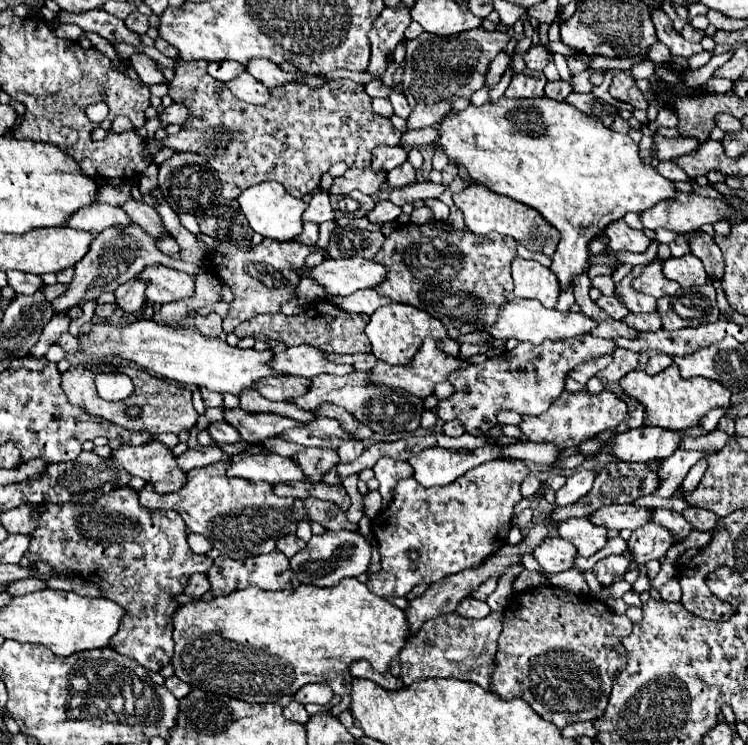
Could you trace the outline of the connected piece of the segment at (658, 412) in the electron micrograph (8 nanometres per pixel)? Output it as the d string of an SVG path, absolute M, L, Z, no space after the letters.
M670 365L658 375L648 375L644 369L634 369L620 379L620 387L626 395L634 397L644 405L644 413L646 413L644 425L660 425L672 429L694 427L700 415L706 415L708 411L712 411L712 407L728 405L730 399L730 391L724 385L704 377L682 379L676 365Z

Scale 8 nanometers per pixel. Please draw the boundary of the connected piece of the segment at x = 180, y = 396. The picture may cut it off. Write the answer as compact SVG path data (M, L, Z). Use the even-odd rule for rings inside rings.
M120 367L120 371L126 373L134 383L134 393L128 399L124 399L124 403L126 407L128 405L142 407L142 417L138 419L140 429L148 429L150 433L174 433L174 435L186 429L192 431L192 427L198 421L198 415L192 407L192 391L188 387L180 387L180 383L168 383L168 381L156 379L154 375L148 375L146 371L132 369L132 367L124 367L124 369Z

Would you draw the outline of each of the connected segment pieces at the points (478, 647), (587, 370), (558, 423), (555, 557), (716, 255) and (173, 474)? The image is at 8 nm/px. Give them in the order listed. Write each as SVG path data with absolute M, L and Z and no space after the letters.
M492 611L484 619L466 619L458 613L440 615L440 619L430 619L424 627L408 639L408 645L400 651L402 671L400 677L404 685L428 677L456 677L462 681L472 681L484 689L490 689L492 671L496 669L498 637L502 631L502 611Z
M602 355L602 357L596 357L596 359L584 361L584 363L580 363L578 367L574 367L574 369L568 373L568 377L574 379L574 381L578 381L578 383L582 383L582 385L586 385L586 381L588 381L590 377L594 377L598 371L606 369L610 363L612 363L612 355Z
M564 391L550 405L550 409L544 411L542 415L522 417L520 429L526 433L526 437L530 441L538 441L538 443L550 441L550 443L556 443L558 447L564 449L564 447L574 447L576 443L580 443L584 439L592 439L600 431L620 425L626 415L628 415L628 405L610 391L602 391L598 395L588 395L586 391L580 391L580 393Z
M560 537L544 539L534 551L536 561L548 573L562 573L562 571L572 569L576 555L578 555L576 547L570 541L560 539Z
M694 231L694 233L684 233L684 237L690 243L692 253L704 263L708 275L716 277L718 281L724 275L723 255L720 248L716 245L714 239L702 231Z
M150 441L138 447L120 445L110 455L124 471L142 477L156 493L172 493L184 485L184 471L176 467L176 457L170 447Z

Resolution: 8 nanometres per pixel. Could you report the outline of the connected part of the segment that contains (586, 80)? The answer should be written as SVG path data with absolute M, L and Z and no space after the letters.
M586 69L582 73L572 75L572 87L574 87L574 91L578 91L578 93L590 93L590 89L592 89L590 75L592 73L596 73L596 71L594 69Z

